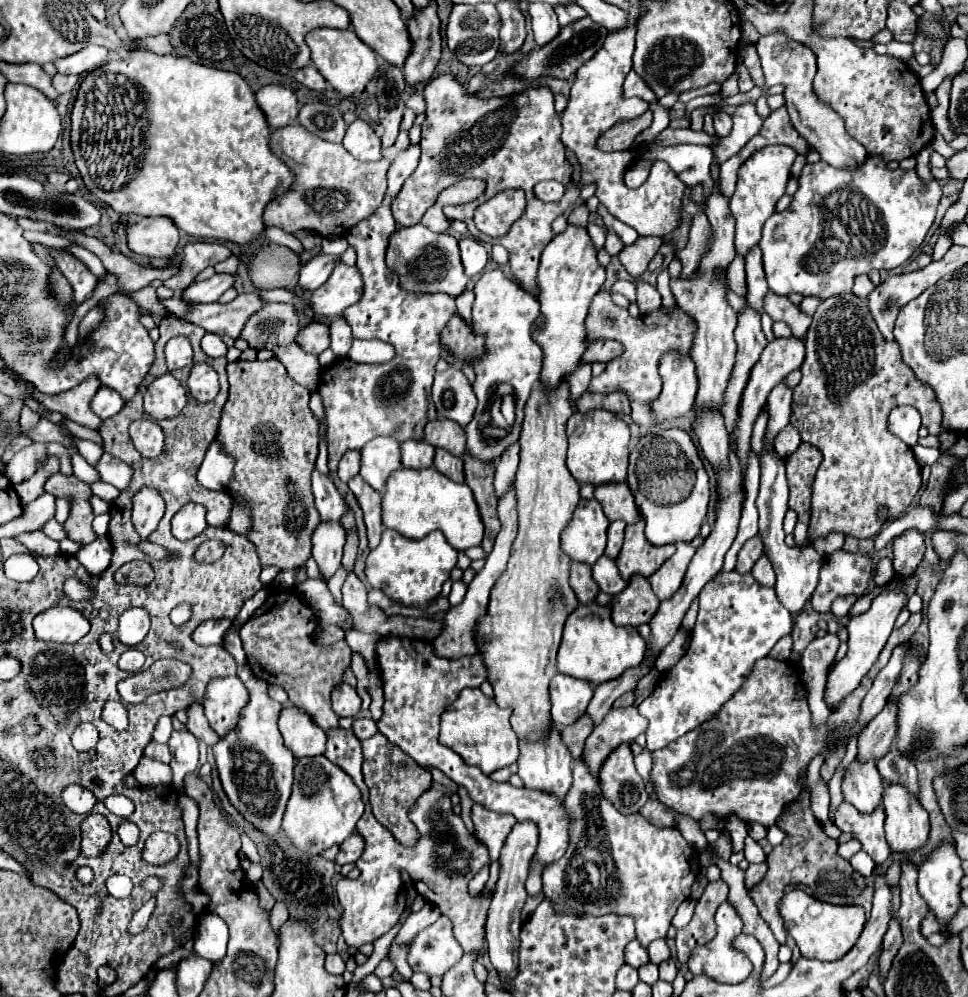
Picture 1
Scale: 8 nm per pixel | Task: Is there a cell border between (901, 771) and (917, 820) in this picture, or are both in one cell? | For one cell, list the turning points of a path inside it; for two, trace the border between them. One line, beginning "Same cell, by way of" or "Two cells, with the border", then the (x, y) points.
Two cells, with the border (885, 785), (901, 785), (902, 787), (904, 787), (905, 790), (908, 790), (908, 793), (910, 793), (910, 795), (913, 795), (917, 800), (919, 800)

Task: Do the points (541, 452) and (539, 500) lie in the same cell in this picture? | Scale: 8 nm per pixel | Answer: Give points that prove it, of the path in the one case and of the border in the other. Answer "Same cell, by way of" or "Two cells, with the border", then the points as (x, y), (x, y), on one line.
Same cell, by way of (541, 476)

